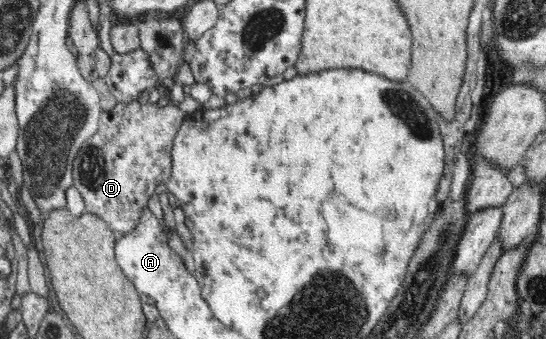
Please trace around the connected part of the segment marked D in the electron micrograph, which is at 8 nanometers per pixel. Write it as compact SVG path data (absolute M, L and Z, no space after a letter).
M138 100L117 102L110 111L100 113L98 129L76 153L72 161L72 185L82 195L87 212L100 217L116 236L136 228L141 211L147 208L158 184L170 179L172 141L185 117L186 113L170 103L160 106L159 103L140 104Z

